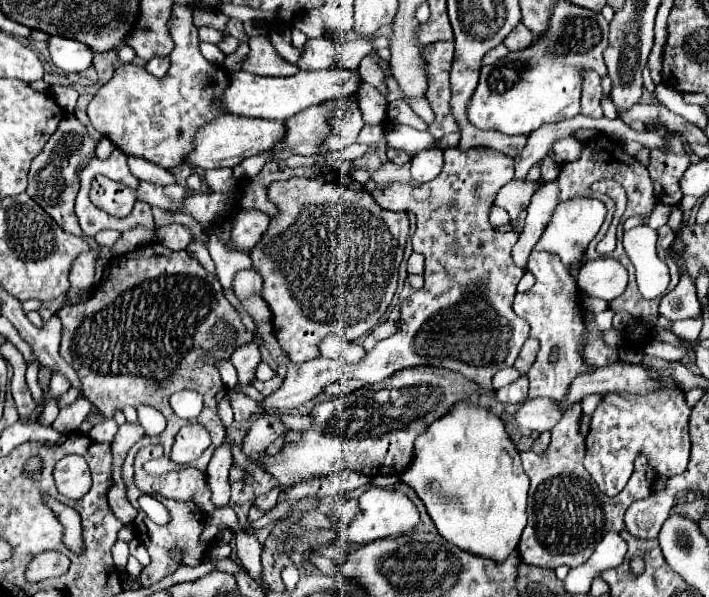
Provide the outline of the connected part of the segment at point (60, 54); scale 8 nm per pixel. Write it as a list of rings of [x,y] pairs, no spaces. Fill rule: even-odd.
[[[51,36],[49,54],[51,54],[51,60],[55,62],[55,66],[67,74],[71,74],[71,72],[81,74],[93,66],[93,52],[77,40]]]

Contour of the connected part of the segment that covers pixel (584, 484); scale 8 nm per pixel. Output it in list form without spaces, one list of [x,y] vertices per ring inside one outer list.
[[[575,402],[567,410],[563,410],[561,420],[551,430],[551,444],[547,450],[547,458],[539,460],[537,456],[521,456],[523,468],[531,480],[529,488],[529,522],[523,530],[519,542],[519,554],[523,562],[557,568],[567,564],[571,568],[583,564],[591,552],[595,542],[599,542],[607,532],[623,532],[623,514],[625,510],[643,498],[653,494],[653,484],[657,482],[657,472],[651,468],[649,460],[639,454],[635,462],[635,472],[629,478],[627,486],[613,498],[599,492],[595,480],[583,468],[585,456],[585,438],[579,434],[581,420],[581,404]]]

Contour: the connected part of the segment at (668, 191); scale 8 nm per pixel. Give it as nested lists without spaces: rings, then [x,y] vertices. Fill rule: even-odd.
[[[671,133],[665,138],[668,144],[667,150],[653,148],[647,170],[653,180],[655,198],[661,202],[667,202],[667,204],[675,204],[681,198],[679,178],[683,176],[683,172],[687,170],[691,160],[677,133]]]

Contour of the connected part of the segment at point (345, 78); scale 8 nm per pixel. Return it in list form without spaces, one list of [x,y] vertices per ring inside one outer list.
[[[331,66],[327,70],[309,70],[309,72],[299,72],[287,78],[265,78],[265,76],[255,76],[249,72],[233,72],[231,74],[231,84],[223,94],[223,106],[231,114],[245,114],[251,118],[269,118],[269,120],[287,120],[309,106],[317,106],[323,102],[339,100],[339,98],[349,98],[355,96],[361,88],[363,80],[359,72]]]

